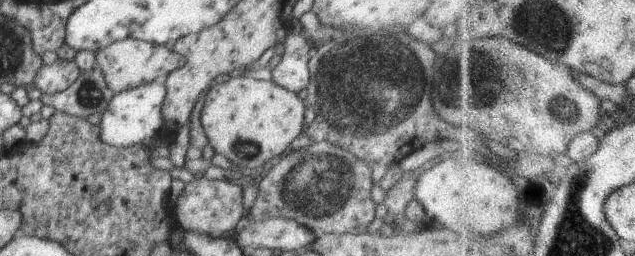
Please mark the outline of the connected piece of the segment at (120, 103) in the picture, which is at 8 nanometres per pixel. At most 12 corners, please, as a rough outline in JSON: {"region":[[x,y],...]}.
{"region":[[160,79],[114,94],[101,141],[129,148],[163,128]]}

